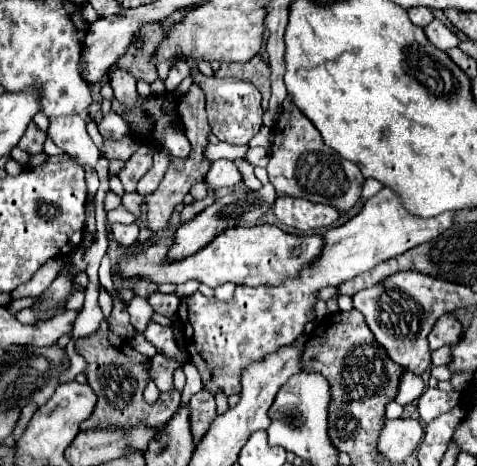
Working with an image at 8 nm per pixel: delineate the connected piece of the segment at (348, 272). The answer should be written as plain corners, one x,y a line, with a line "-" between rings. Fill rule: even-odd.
383,188
365,202
357,216
323,234
321,254
311,264
305,264
299,276
283,278
279,286
237,286
229,302
209,300
201,292
183,298
179,320
189,362
199,370
203,388
213,396
217,392
223,392
225,396
239,394
239,374
247,362
255,362
275,348
291,344
303,334
305,324
315,320
317,292
323,286
343,284
389,258
437,238
443,230
453,226
453,214
455,212
435,218
415,218
403,210
403,204
391,190

